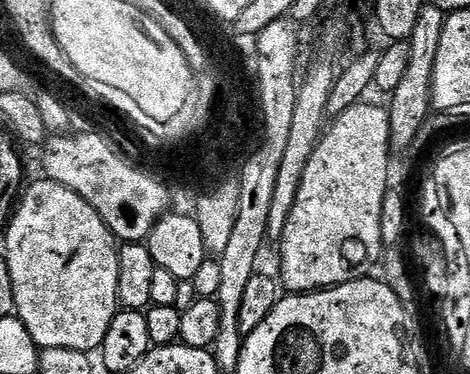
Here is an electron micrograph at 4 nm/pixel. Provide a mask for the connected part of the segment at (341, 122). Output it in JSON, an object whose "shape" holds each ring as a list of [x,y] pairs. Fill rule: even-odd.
{"shape":[[[382,106],[379,112],[340,113],[321,135],[312,152],[310,162],[302,174],[294,206],[288,215],[284,235],[278,241],[280,247],[280,276],[283,287],[289,293],[314,292],[321,288],[335,288],[351,280],[363,280],[372,267],[379,265],[382,251],[382,204],[387,190],[387,172],[390,169],[389,144],[391,142],[389,109]]]}

